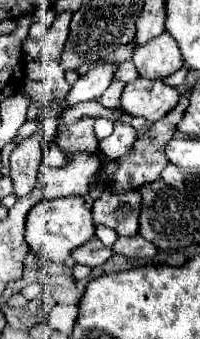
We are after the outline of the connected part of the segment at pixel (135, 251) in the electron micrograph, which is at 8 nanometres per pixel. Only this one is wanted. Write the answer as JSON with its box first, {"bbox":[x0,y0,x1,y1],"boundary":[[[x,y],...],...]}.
{"bbox":[112,234,158,258],"boundary":[[[140,234],[130,236],[130,238],[120,236],[120,238],[114,242],[112,250],[114,250],[116,254],[130,256],[130,258],[146,258],[146,256],[154,256],[154,254],[158,252],[156,246],[154,246],[152,242],[148,242],[148,240],[144,240]]]}

